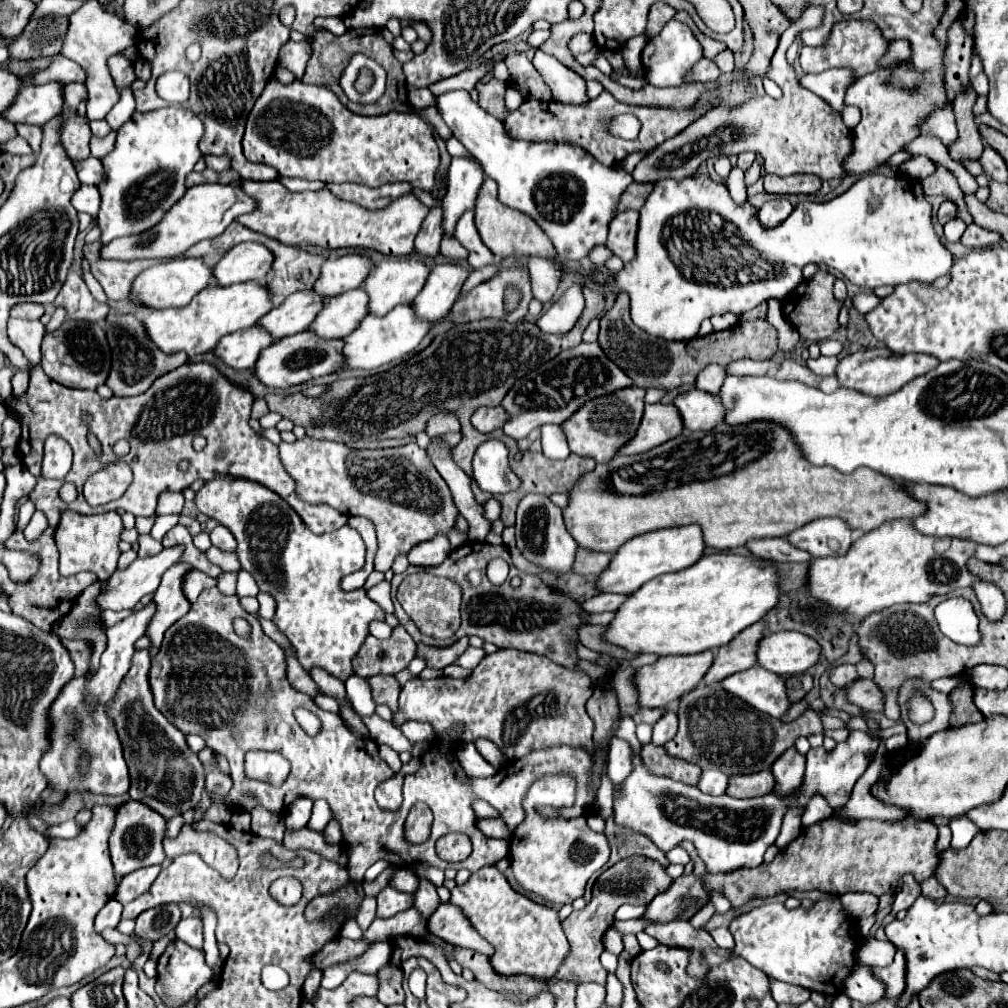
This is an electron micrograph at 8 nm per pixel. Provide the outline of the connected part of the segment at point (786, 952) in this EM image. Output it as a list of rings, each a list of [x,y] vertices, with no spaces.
[[[839,899],[817,901],[811,909],[785,909],[783,903],[767,903],[739,915],[729,931],[735,937],[733,951],[771,979],[795,983],[823,995],[839,995],[843,981],[855,967],[855,921],[843,911]]]

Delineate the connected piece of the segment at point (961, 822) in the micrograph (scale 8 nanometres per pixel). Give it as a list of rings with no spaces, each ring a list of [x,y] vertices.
[[[955,817],[955,819],[951,819],[949,827],[951,827],[951,831],[953,831],[953,841],[951,841],[951,845],[953,845],[955,849],[967,847],[967,843],[971,843],[971,839],[979,833],[979,827],[975,827],[967,817]]]

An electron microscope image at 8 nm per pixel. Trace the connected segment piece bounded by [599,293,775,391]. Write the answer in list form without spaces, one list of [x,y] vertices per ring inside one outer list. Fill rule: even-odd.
[[[619,293],[615,305],[601,317],[601,333],[599,345],[605,355],[617,363],[637,387],[661,387],[665,391],[677,389],[681,385],[693,385],[697,373],[709,363],[727,365],[733,359],[749,357],[749,359],[771,359],[775,355],[775,329],[765,319],[741,321],[727,331],[717,331],[705,337],[695,337],[691,341],[663,341],[659,337],[647,335],[643,329],[635,327],[629,317],[629,299],[625,293]],[[683,371],[683,379],[681,379]]]

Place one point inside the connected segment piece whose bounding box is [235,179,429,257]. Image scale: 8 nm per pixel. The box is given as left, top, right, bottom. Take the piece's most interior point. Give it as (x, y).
(317, 218)

